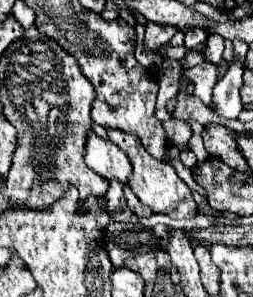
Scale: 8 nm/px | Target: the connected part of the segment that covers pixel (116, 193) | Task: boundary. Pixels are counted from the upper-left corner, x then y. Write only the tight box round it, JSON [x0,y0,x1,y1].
[107,180,133,222]

